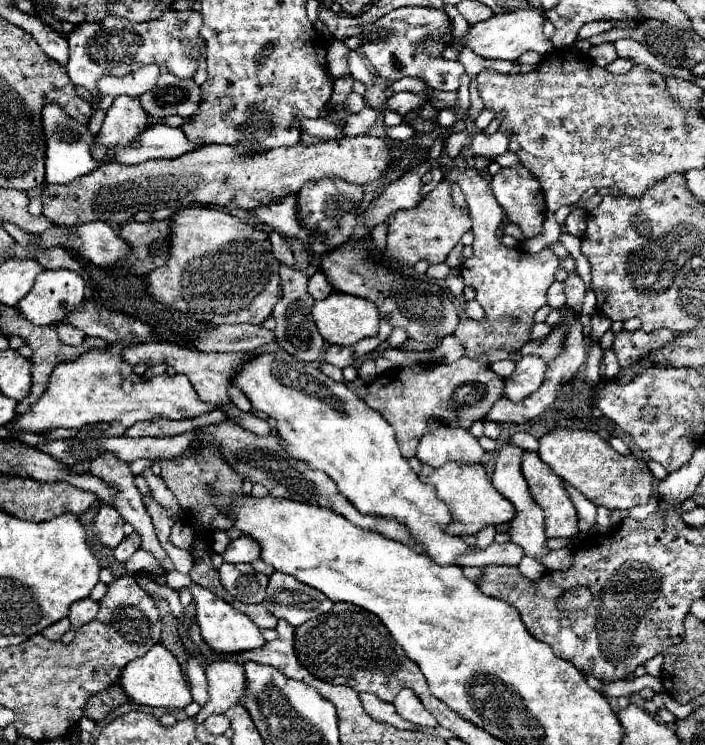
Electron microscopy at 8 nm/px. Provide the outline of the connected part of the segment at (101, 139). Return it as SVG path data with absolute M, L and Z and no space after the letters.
M119 96L113 100L111 108L105 114L101 132L91 146L91 154L97 162L107 162L115 146L131 146L137 142L139 134L145 132L151 124L149 114L141 108L139 98Z

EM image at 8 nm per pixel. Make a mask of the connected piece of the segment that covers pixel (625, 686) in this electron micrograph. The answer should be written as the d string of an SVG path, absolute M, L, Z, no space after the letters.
M641 676L636 677L633 680L618 680L615 682L605 682L603 684L603 696L605 698L619 698L619 696L631 696L635 692L639 692L641 688L653 688L655 692L661 692L663 686L661 686L661 678L655 676Z

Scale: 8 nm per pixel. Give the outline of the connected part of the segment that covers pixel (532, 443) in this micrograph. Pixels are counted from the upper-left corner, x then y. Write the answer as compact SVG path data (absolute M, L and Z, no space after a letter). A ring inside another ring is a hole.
M517 432L517 434L513 434L513 438L511 438L511 444L513 446L519 446L519 448L523 448L523 450L537 450L537 438L533 438L531 434L527 434L527 432Z

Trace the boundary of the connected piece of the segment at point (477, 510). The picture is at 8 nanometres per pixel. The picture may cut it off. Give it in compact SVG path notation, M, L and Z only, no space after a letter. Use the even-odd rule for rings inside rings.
M447 462L441 468L433 468L429 464L423 464L419 470L419 478L425 484L433 484L437 488L439 500L443 500L451 510L451 524L445 528L445 532L453 536L463 534L477 534L487 524L505 524L515 516L515 508L509 500L505 500L491 484L491 480L485 474L485 468L481 464L465 466L457 462Z

